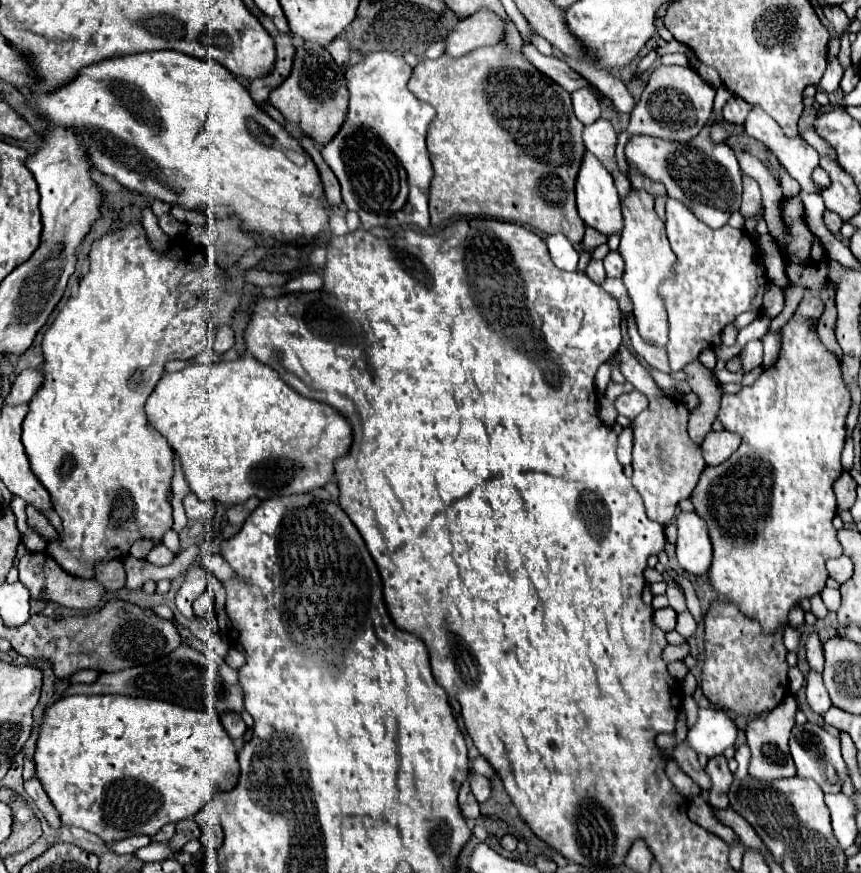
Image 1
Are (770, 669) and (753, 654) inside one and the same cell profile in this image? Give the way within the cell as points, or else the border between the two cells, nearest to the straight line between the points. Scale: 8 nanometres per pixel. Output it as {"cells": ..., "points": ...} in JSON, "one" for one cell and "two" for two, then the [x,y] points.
{"cells":"one","points":[[759,666]]}

